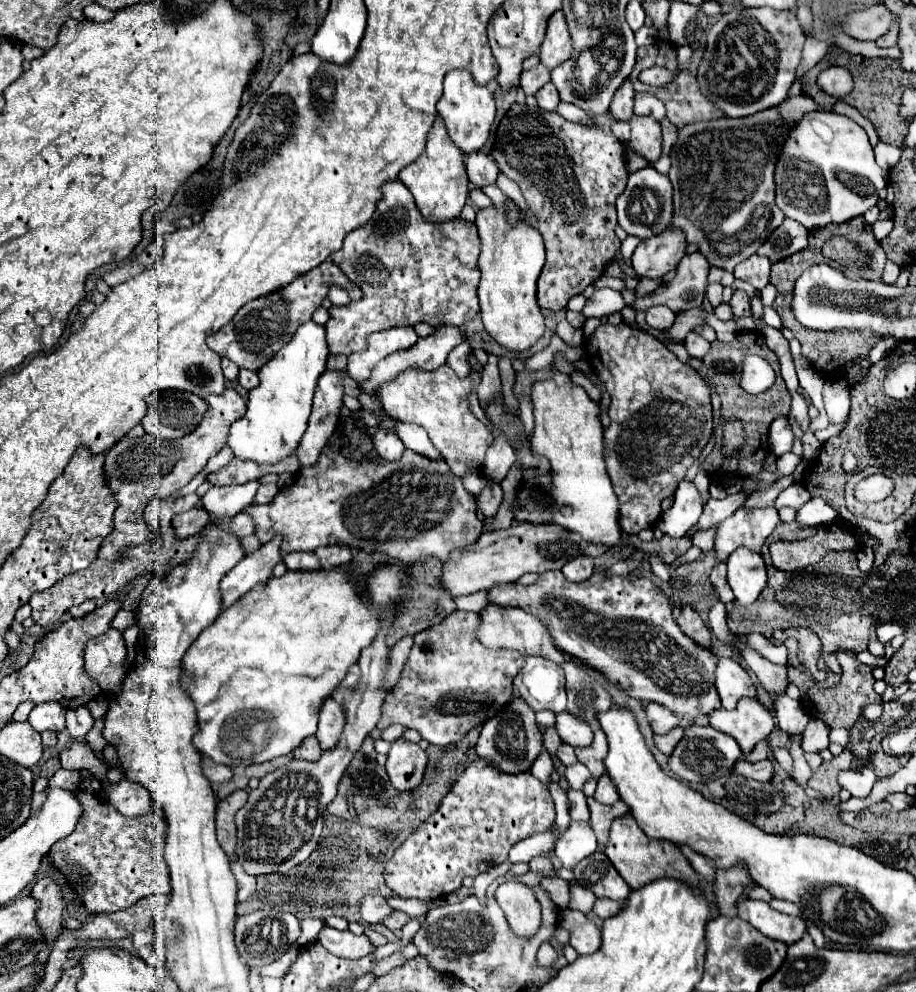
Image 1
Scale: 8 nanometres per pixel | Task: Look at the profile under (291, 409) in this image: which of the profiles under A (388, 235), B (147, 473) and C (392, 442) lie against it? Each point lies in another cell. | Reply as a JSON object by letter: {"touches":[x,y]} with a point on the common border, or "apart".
{"A":{"touches":[326,340]},"B":{"touches":[235,421]},"C":"apart"}

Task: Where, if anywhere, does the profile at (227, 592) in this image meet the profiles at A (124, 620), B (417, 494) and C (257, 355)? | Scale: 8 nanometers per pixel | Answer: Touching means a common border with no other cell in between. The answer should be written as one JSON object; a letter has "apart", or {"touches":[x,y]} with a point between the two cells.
{"A":"apart","B":{"touches":[280,544]},"C":"apart"}

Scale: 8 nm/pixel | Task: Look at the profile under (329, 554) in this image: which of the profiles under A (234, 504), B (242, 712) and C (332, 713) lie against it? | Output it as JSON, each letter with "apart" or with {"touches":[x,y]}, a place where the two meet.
{"A":"apart","B":{"touches":[334,568]},"C":"apart"}

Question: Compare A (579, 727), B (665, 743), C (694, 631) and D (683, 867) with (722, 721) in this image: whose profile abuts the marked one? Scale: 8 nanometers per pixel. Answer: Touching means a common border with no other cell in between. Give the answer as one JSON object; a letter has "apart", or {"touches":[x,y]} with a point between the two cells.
{"A":"apart","B":"apart","C":"apart","D":"apart"}

